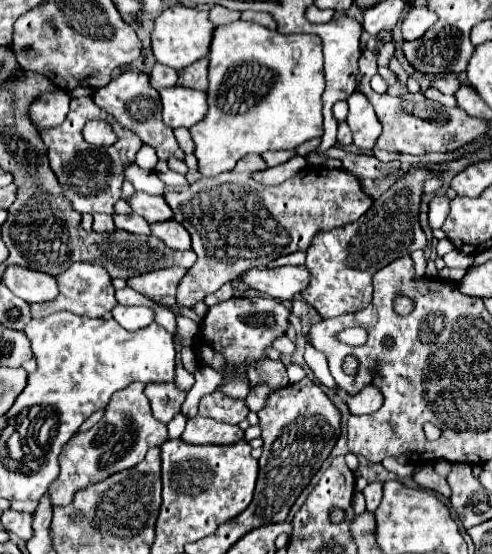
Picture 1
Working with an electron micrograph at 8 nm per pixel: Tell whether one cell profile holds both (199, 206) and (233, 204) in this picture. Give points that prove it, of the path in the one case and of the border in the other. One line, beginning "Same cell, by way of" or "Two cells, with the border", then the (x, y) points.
Same cell, by way of (217, 214)

